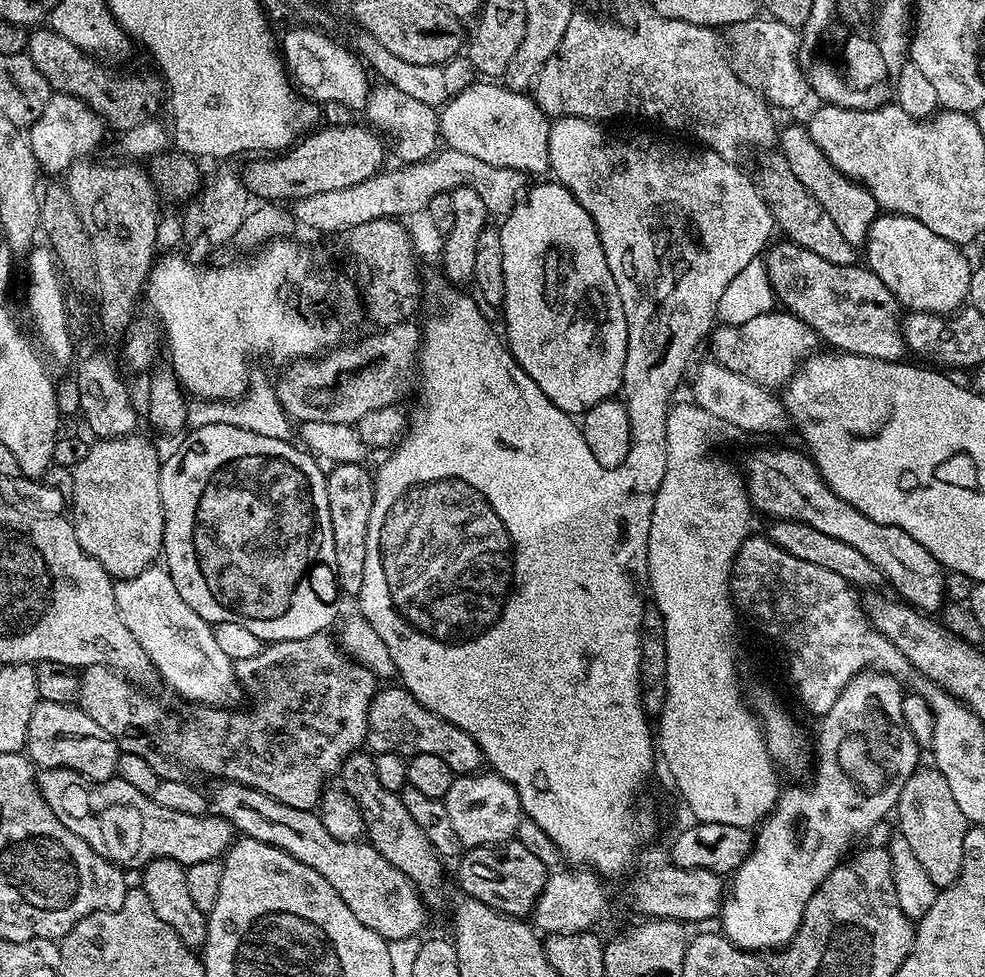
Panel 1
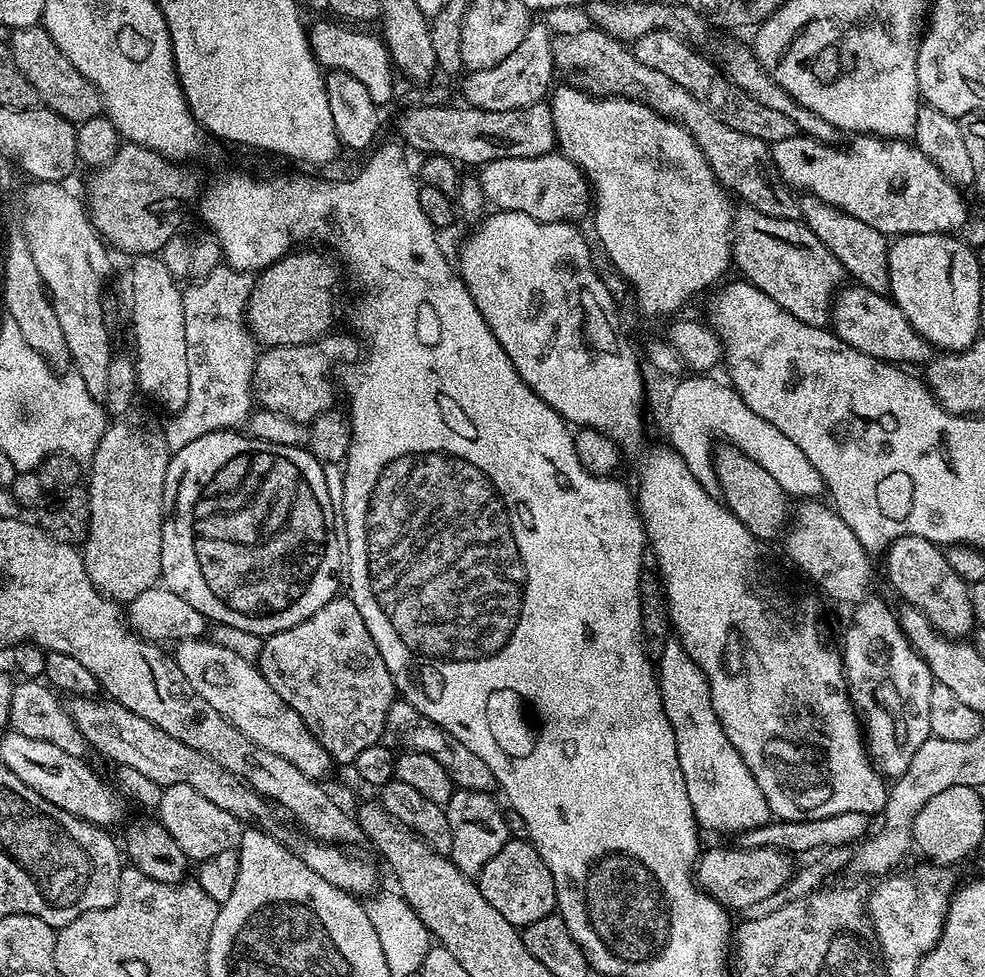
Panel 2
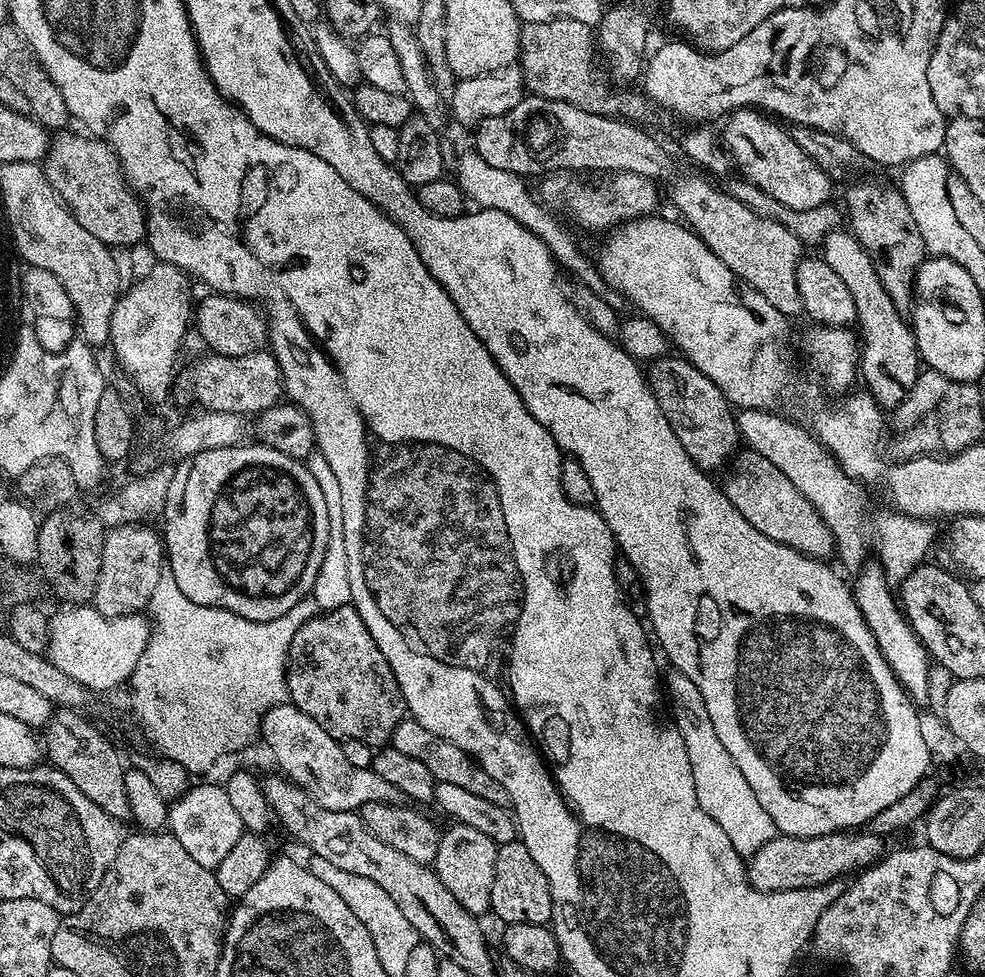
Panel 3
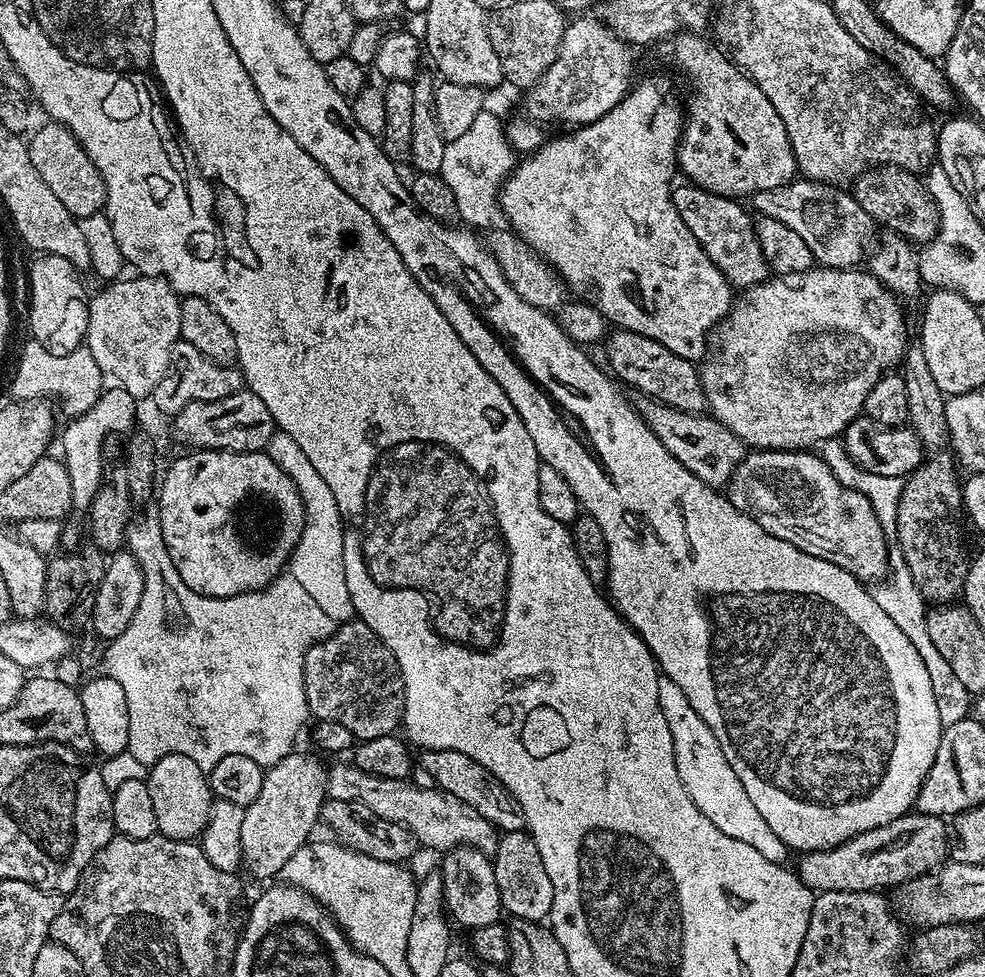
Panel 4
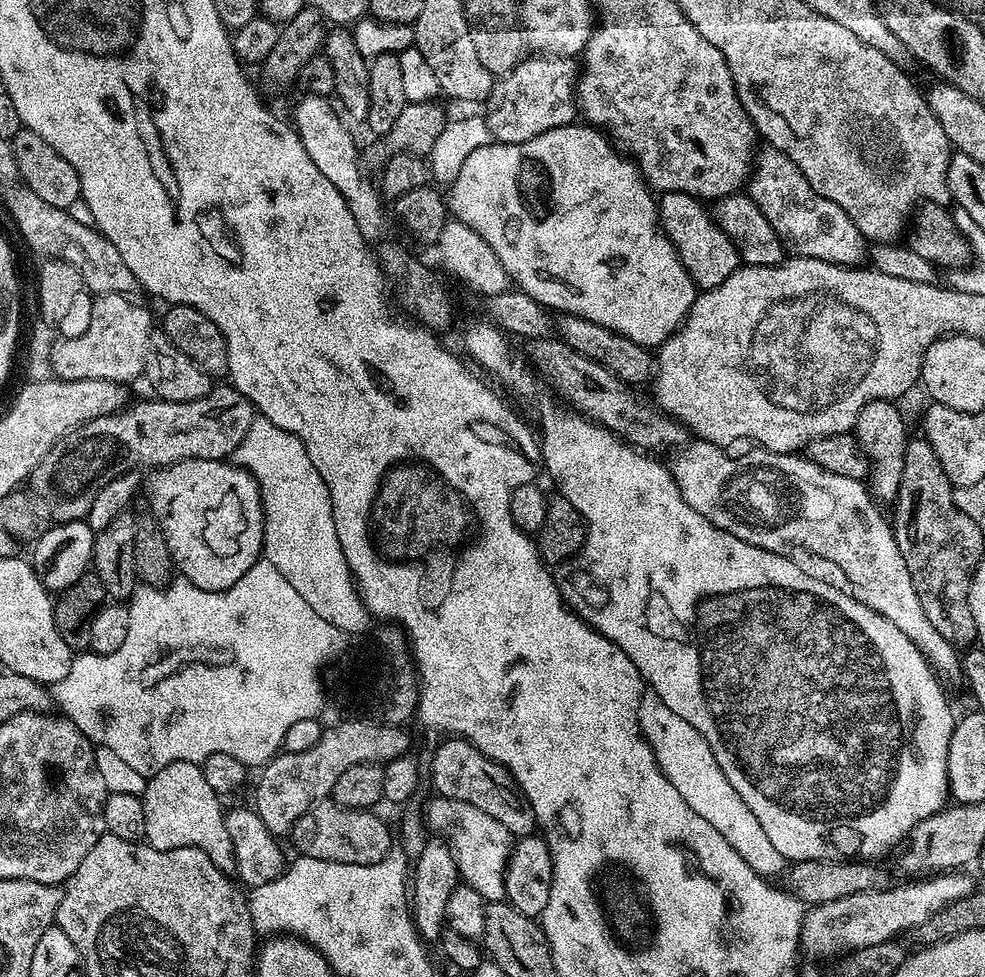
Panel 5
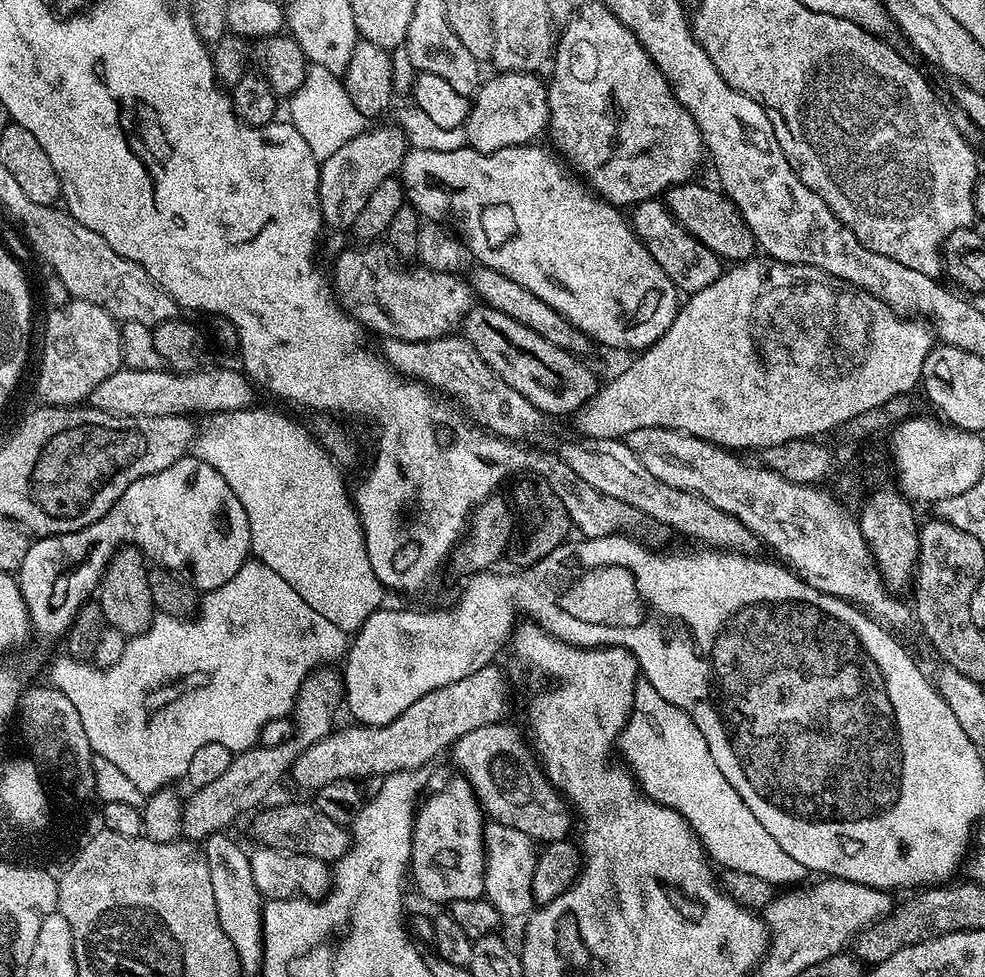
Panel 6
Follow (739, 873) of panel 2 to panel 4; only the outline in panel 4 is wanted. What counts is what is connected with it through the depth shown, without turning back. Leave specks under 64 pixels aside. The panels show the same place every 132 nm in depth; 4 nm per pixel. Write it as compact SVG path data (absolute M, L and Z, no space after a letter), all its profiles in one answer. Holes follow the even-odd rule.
M921 812L905 814L892 820L886 826L874 826L874 830L866 830L857 836L851 836L846 842L827 850L805 852L794 865L794 871L800 881L812 889L813 893L822 892L878 892L888 890L891 884L904 886L920 876L929 875L939 869L950 856L950 828L938 816L927 816Z

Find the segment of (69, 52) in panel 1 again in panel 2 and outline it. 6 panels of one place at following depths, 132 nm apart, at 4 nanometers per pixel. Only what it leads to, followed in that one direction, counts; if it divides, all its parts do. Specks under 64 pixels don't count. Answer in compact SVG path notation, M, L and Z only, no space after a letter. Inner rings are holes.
M42 26L17 28L8 37L8 49L14 58L14 66L26 74L26 82L34 86L39 103L54 114L66 118L72 124L79 125L101 115L102 101L100 92L83 74L54 46L54 38Z

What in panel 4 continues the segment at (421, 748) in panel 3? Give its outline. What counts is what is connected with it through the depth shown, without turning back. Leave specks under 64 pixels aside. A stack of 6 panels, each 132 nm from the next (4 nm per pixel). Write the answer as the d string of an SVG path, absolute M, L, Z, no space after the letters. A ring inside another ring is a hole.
M453 748L450 750L424 750L419 754L421 755L418 756L419 767L426 769L427 773L431 775L435 787L440 791L449 792L454 798L466 802L466 806L478 810L478 814L482 814L482 818L489 820L501 833L519 832L525 827L524 811L518 798L511 796L506 790L506 786L502 786L502 782L498 782L498 778L494 778L494 774L490 774L490 770L486 770L486 766L474 762L474 758Z

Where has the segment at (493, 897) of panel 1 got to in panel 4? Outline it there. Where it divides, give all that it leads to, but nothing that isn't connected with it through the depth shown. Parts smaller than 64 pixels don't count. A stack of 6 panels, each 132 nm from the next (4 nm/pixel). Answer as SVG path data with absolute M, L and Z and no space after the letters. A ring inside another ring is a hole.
M527 830L503 833L496 841L491 861L494 882L498 882L501 909L518 920L547 921L552 915L554 885L550 882L550 874L546 874L546 866L542 866L542 854L538 854L532 833Z

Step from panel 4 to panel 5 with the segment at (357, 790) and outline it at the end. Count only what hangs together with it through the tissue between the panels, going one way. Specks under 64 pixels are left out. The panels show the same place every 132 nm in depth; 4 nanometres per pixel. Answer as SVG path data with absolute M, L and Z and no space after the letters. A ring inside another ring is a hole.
M442 795L429 799L423 813L427 831L439 834L446 841L463 883L478 890L485 901L505 899L504 872L508 869L508 856L514 843L512 832L506 830L502 822L490 818L490 814L482 814L478 806L470 806L470 802L458 802Z

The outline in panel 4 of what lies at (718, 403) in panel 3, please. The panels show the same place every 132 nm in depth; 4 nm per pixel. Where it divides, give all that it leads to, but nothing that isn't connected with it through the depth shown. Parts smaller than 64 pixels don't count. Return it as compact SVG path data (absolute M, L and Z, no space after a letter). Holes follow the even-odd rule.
M625 328L609 331L606 336L607 344L607 367L621 385L629 384L630 387L637 388L635 391L639 395L649 396L651 400L657 400L683 412L700 414L705 411L700 374L693 361L674 354L674 350L666 350L666 346L662 346L662 342L654 342L654 338L628 332Z

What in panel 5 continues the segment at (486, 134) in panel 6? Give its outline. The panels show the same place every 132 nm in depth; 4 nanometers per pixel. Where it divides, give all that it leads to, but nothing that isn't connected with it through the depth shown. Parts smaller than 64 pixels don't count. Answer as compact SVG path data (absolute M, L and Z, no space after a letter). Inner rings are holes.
M566 56L525 58L510 74L493 83L486 101L491 139L497 144L521 144L546 130L561 128L577 119L576 81L578 64Z

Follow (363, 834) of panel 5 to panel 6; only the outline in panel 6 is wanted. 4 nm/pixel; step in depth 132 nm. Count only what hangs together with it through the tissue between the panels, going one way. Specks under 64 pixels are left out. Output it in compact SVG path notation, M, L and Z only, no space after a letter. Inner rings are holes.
M311 803L280 804L277 808L259 812L251 817L252 836L265 848L281 848L285 852L313 856L327 862L338 861L350 851L349 829L326 818L326 814L319 812Z

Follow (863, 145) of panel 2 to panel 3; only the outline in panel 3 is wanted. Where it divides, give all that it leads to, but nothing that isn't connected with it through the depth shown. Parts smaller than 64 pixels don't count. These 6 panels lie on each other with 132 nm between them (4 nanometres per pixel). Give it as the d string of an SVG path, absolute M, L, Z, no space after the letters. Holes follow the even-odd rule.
M741 106L724 122L722 140L730 149L735 163L737 160L744 167L743 173L747 179L755 183L761 191L767 192L774 201L800 209L818 207L819 204L833 199L831 197L833 177L824 169L817 167L815 161L804 153L802 146L798 146L795 135L784 128L779 128L771 115L752 106Z

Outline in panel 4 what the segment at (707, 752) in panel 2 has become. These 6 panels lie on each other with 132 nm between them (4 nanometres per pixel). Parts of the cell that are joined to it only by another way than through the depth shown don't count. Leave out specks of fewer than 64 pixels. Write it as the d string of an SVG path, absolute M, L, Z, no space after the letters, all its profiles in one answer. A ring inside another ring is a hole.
M661 675L658 682L658 706L662 706L662 714L666 717L666 726L670 726L670 732L676 732L674 752L680 752L680 756L684 756L684 764L690 762L688 752L700 752L702 762L712 764L712 768L706 770L704 781L699 787L704 792L720 792L720 796L695 796L692 799L694 806L698 806L698 810L702 810L702 814L706 814L706 818L710 818L710 822L714 822L714 826L722 830L722 834L730 834L730 838L738 838L738 842L754 846L754 850L758 850L762 858L770 858L770 862L783 865L784 859L790 856L790 849L784 845L782 838L778 838L778 834L774 834L774 830L770 830L770 826L766 826L766 818L762 818L754 802L750 802L742 782L738 782L738 774L734 774L734 770L729 770L727 774L720 772L720 764L716 764L716 760L720 760L720 756L716 756L716 751L720 747L718 738L714 738L714 730L710 730L710 726L702 722L698 710L690 706L686 694L682 694L682 690L678 690L678 685L670 682L670 678L665 675ZM724 792L728 792L728 796L724 796Z

